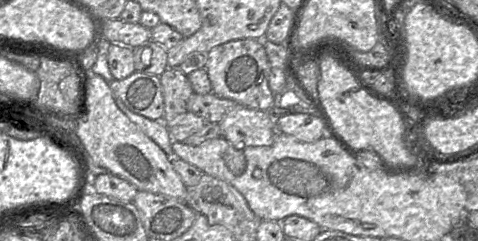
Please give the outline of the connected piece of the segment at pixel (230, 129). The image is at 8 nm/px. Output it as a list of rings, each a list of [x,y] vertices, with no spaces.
[[[238,105],[219,122],[221,137],[236,149],[270,146],[277,132],[276,121],[269,112]]]

